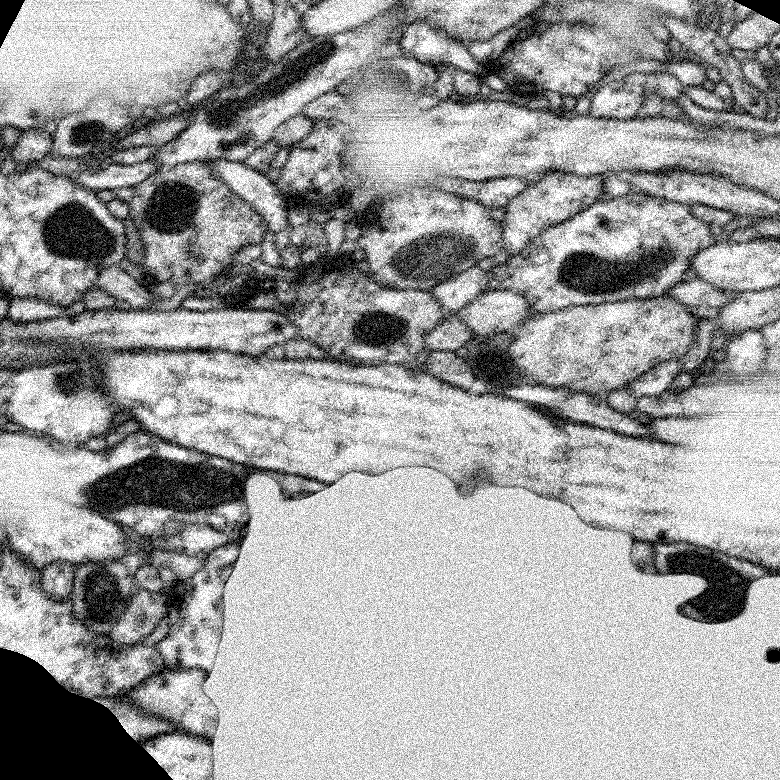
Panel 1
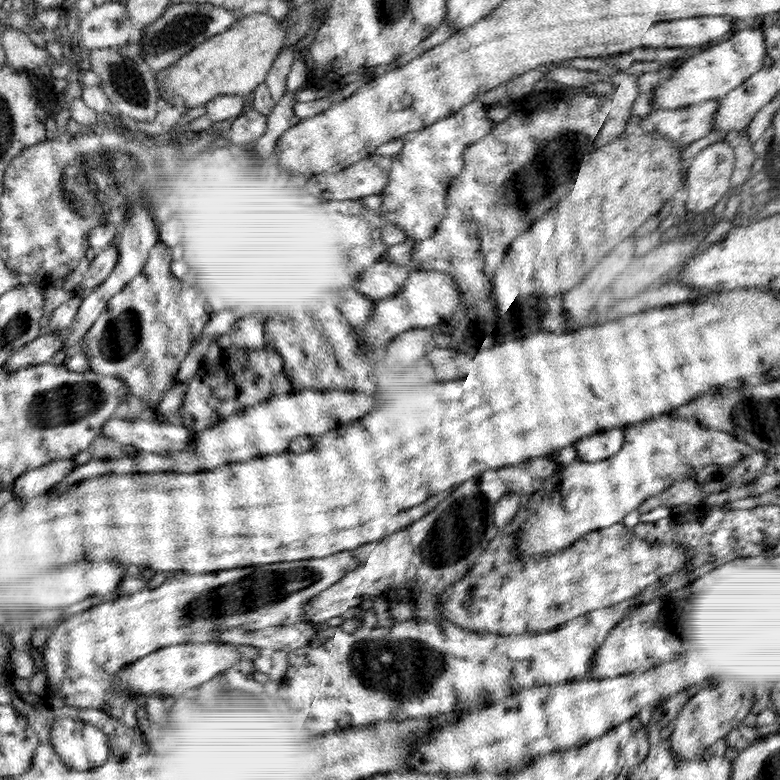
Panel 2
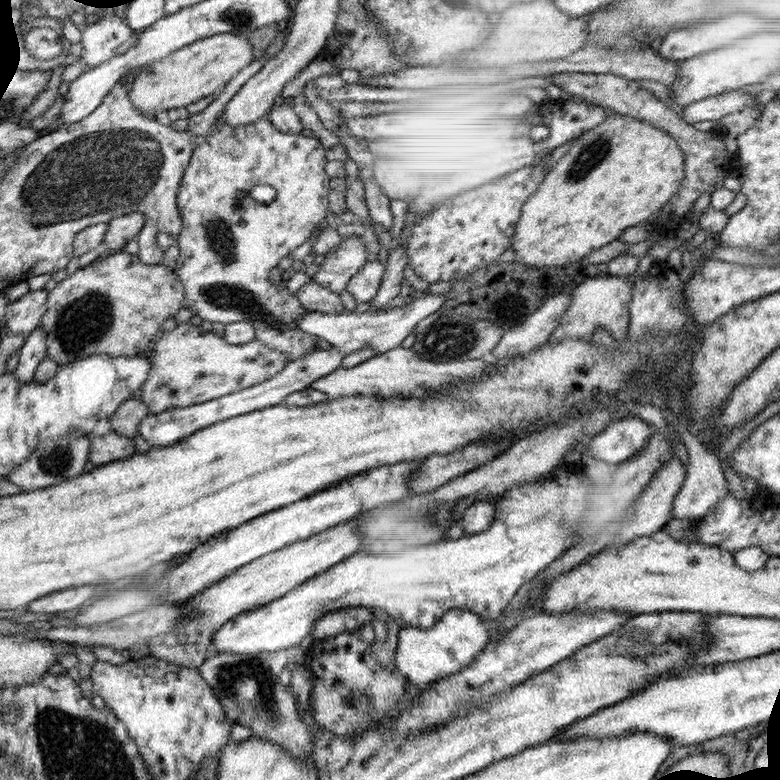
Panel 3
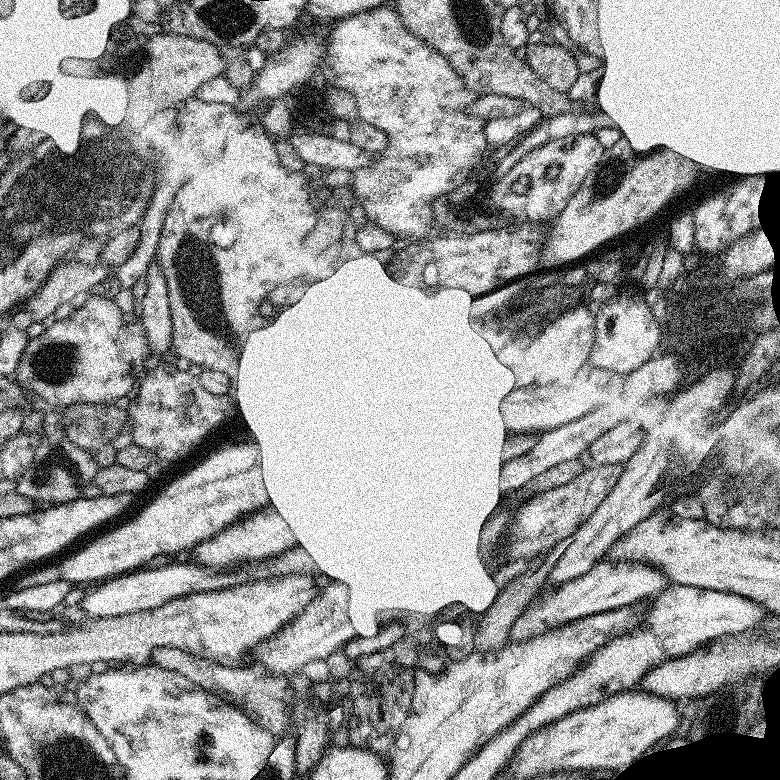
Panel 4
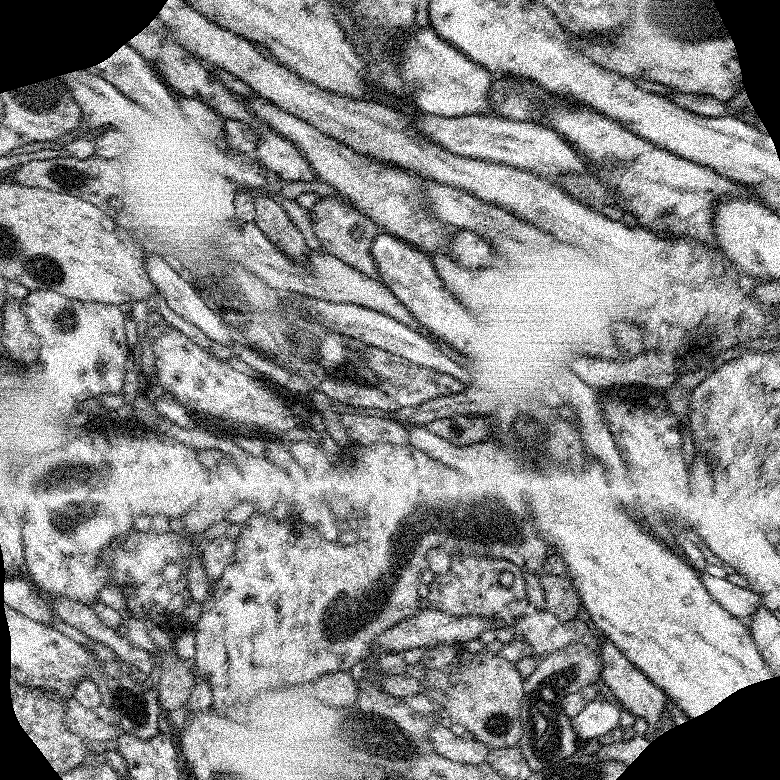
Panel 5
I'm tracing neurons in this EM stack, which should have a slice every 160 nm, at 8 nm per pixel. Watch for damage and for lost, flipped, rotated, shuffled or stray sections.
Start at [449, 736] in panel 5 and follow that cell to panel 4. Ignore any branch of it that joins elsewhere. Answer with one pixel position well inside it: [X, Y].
[63, 286]

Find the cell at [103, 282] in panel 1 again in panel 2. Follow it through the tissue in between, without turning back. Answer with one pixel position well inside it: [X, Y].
[148, 436]

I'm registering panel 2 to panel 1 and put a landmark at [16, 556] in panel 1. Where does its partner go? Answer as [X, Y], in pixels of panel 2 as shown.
[106, 733]

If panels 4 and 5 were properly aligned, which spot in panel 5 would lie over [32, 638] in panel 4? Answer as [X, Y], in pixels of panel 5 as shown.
[758, 587]

